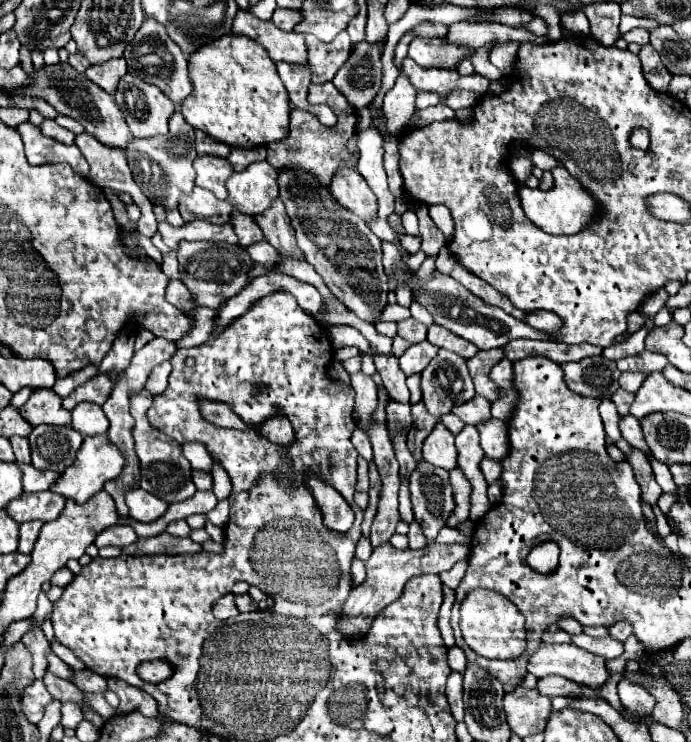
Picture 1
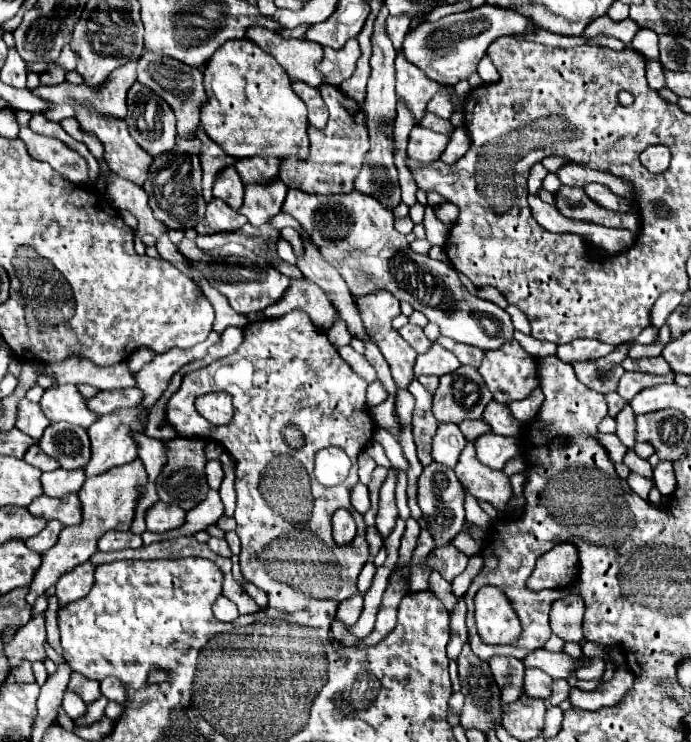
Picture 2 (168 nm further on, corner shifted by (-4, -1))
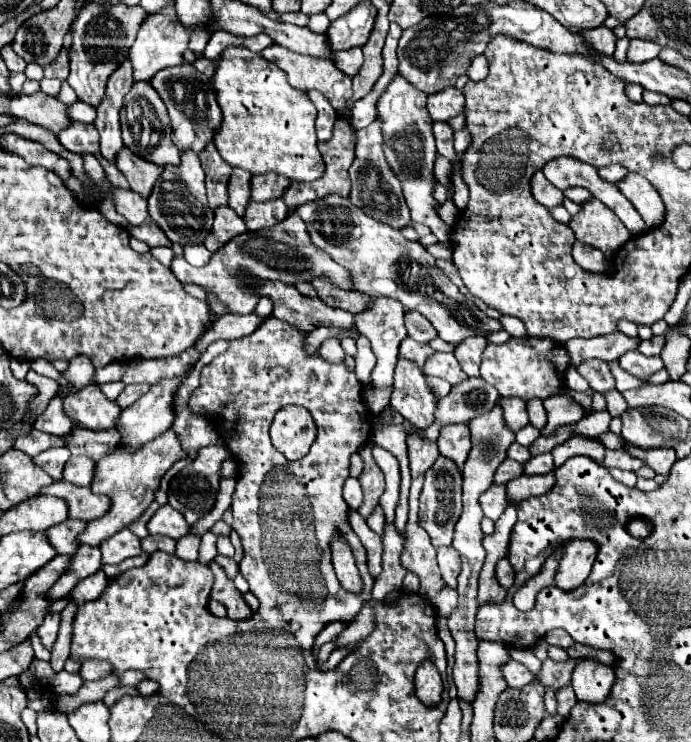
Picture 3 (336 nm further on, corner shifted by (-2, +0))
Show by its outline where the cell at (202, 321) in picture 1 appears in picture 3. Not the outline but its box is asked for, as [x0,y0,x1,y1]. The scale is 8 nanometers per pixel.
[171,214,350,314]

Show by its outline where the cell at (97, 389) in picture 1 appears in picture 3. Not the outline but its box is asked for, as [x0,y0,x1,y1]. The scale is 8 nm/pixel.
[116,384,150,408]

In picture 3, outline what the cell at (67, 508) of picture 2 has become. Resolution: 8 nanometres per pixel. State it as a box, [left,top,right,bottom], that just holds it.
[42,482,110,520]

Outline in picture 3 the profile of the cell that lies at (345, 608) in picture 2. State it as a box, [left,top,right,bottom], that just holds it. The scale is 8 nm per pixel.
[314,622,346,648]

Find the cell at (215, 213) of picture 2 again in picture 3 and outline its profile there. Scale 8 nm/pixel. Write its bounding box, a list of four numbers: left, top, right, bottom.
[204,206,246,252]

